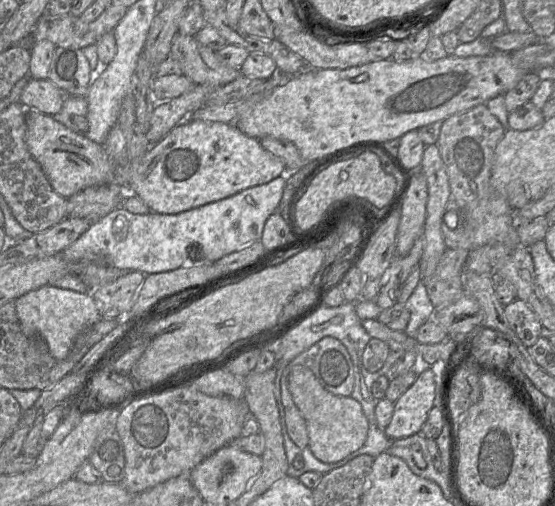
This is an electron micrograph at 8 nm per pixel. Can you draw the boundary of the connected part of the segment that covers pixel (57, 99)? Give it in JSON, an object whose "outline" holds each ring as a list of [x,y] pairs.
{"outline":[[[30,79],[21,93],[20,102],[27,109],[53,116],[63,107],[65,93],[48,79]]]}

